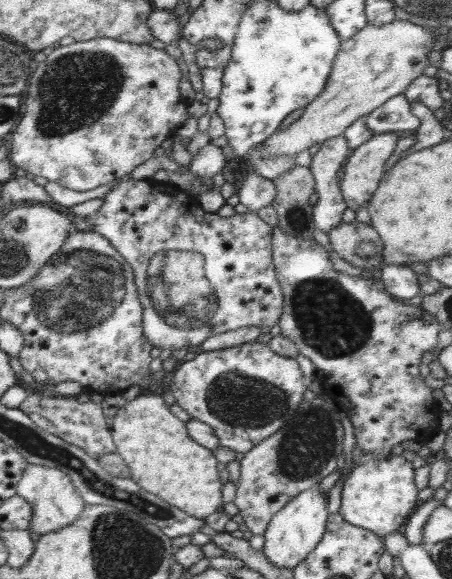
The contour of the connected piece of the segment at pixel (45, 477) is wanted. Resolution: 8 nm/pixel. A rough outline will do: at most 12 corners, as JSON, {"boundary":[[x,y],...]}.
{"boundary":[[26,467],[16,495],[32,505],[27,529],[68,526],[85,505],[65,472]]}

